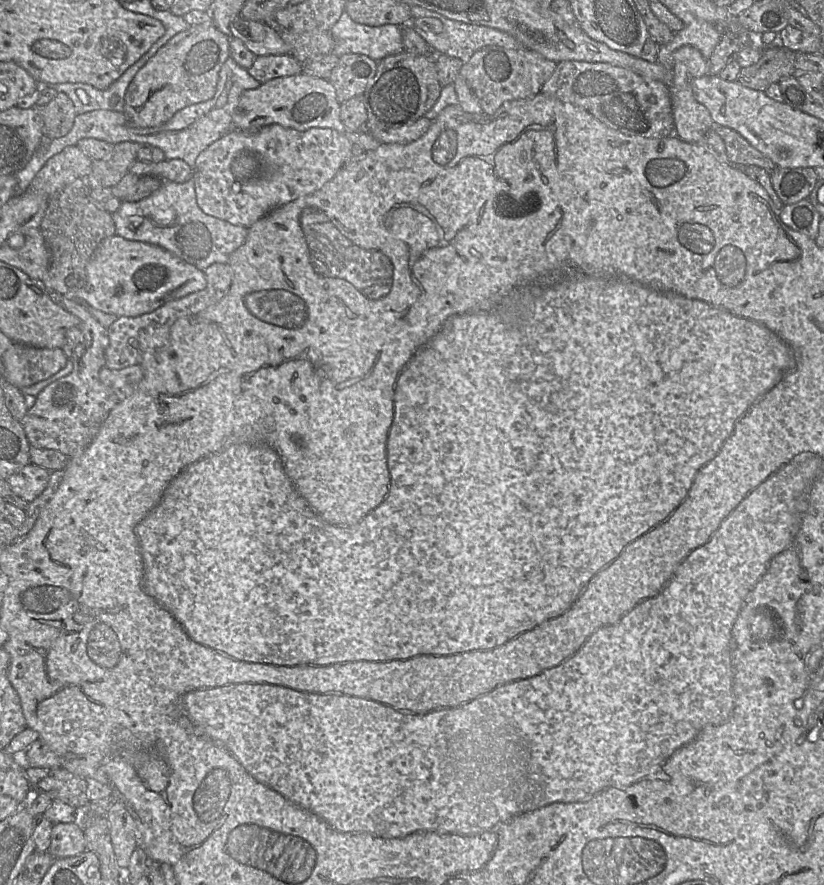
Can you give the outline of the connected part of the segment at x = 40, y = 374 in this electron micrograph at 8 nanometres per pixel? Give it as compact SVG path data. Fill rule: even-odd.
M13 343L3 354L4 379L22 389L46 380L65 367L68 357L62 348L37 348Z

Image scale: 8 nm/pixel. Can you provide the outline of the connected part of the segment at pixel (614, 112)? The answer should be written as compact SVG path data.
M561 61L540 92L583 108L606 126L629 136L667 137L675 132L669 87L627 68L603 62Z

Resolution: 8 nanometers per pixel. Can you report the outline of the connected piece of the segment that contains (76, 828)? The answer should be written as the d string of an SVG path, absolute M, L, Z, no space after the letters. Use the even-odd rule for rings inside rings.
M57 823L53 825L48 852L54 859L73 857L85 850L86 841L81 823Z

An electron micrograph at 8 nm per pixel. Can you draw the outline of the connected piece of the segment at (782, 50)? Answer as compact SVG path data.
M767 46L755 64L741 68L736 81L747 88L765 91L769 85L795 74L796 54L783 46Z

